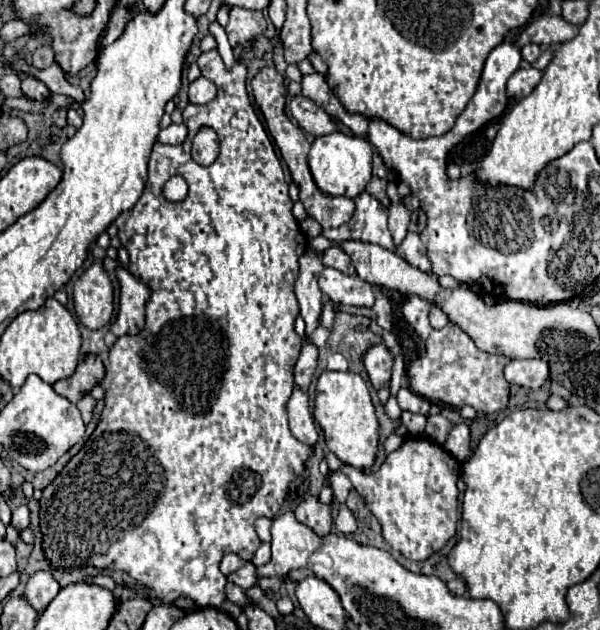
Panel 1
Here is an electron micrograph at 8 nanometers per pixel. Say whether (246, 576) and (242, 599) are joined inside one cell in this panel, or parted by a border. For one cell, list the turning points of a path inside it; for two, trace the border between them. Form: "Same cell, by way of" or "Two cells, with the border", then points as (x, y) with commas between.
Two cells, with the border (227, 581), (233, 582), (234, 584), (241, 586), (242, 588), (244, 588), (244, 590), (247, 591)

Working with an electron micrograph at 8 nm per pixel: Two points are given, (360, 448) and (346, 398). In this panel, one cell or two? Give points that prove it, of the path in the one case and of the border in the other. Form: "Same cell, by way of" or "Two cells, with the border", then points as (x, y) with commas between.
Same cell, by way of (355, 423)

